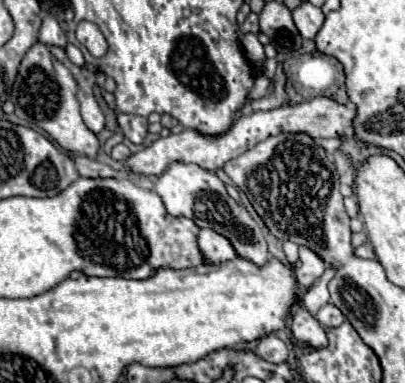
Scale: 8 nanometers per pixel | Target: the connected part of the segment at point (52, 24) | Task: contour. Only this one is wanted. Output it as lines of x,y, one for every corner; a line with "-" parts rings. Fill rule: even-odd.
53,16
43,18
43,26
41,26
38,40
47,44
47,46
61,46
61,48
67,46
67,36
65,36
63,28
59,26
59,22

